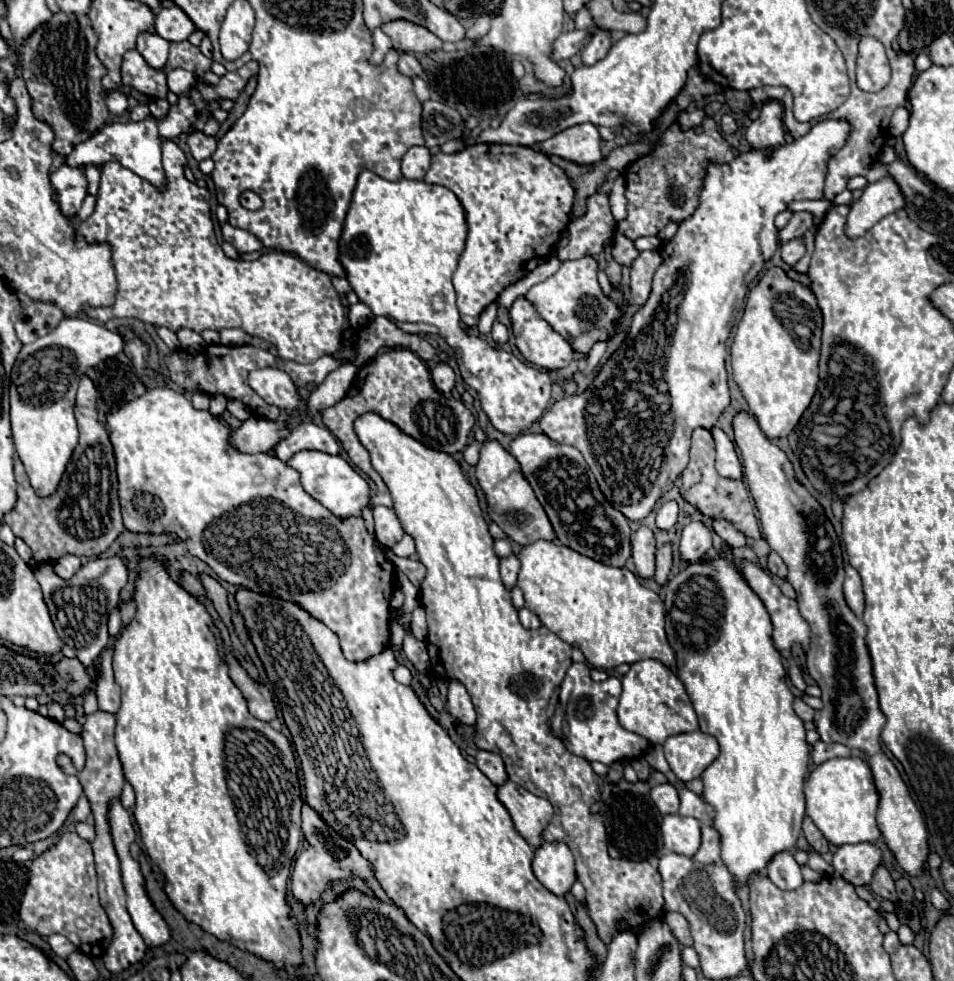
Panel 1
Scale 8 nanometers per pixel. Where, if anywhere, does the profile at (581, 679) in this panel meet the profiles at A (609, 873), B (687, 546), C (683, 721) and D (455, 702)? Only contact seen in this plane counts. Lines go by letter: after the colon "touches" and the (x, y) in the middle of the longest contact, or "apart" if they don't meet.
A: touches (572, 752)
B: apart
C: touches (619, 721)
D: apart

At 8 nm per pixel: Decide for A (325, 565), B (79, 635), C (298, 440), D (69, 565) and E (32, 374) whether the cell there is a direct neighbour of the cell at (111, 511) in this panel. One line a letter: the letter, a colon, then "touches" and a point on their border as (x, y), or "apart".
A: touches (116, 473)
B: touches (42, 565)
C: apart
D: touches (68, 554)
E: touches (70, 456)

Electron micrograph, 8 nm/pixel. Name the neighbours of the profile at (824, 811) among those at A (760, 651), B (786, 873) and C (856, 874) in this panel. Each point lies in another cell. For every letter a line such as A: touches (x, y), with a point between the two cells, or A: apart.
A: touches (803, 792)
B: apart
C: touches (857, 842)

